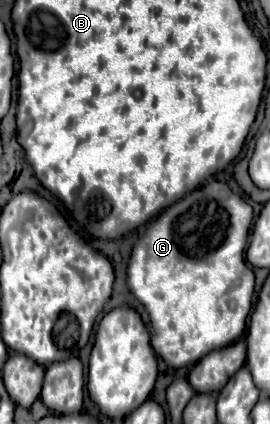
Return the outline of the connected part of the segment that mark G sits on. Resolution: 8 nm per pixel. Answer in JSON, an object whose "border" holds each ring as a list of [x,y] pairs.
{"border":[[[210,180],[202,188],[190,192],[156,220],[136,242],[128,262],[128,288],[144,304],[150,318],[152,348],[172,368],[196,364],[202,356],[216,348],[234,344],[246,328],[254,296],[254,272],[244,262],[246,240],[252,228],[252,206],[234,194],[228,184]]]}

